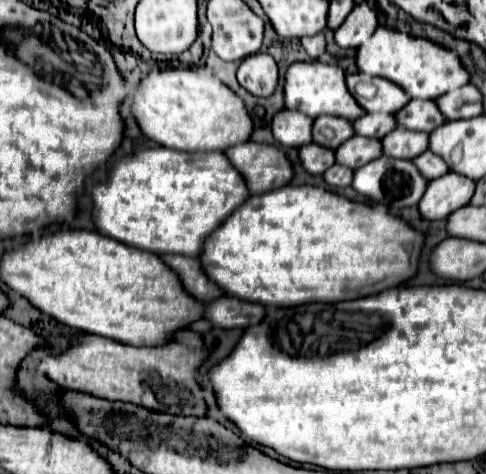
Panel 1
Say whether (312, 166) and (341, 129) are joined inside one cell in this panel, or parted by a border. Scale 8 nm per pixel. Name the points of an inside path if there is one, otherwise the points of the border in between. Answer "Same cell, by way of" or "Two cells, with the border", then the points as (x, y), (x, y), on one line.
Two cells, with the border (312, 143), (318, 144), (318, 146), (323, 146), (324, 148), (330, 148), (330, 150), (335, 151)

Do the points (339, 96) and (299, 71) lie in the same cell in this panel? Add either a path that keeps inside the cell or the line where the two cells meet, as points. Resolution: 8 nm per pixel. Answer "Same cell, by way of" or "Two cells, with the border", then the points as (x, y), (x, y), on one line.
Same cell, by way of (315, 99)

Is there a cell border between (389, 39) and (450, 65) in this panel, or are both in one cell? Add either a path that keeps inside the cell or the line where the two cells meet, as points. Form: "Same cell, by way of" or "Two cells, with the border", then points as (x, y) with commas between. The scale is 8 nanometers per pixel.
Same cell, by way of (424, 44)

